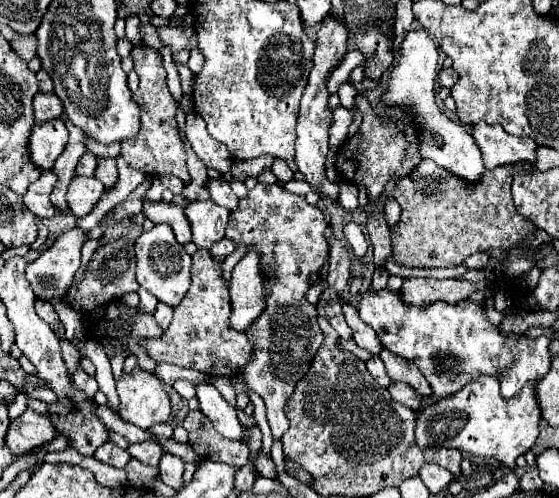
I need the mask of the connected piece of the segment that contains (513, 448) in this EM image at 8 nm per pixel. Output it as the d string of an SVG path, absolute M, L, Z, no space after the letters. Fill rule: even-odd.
M477 378L457 394L443 398L417 412L415 444L421 448L443 446L467 452L473 458L495 458L515 468L515 458L525 454L539 436L539 404L535 404L535 382L529 382L511 402L503 402L497 378Z

